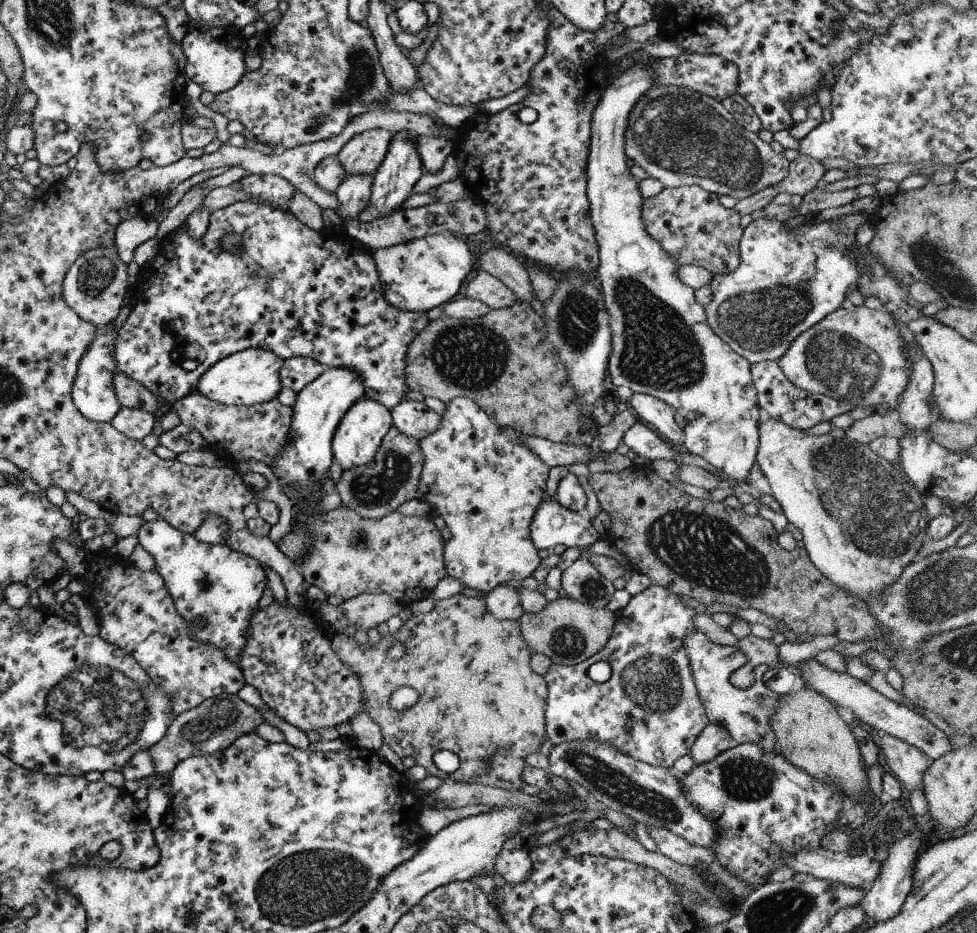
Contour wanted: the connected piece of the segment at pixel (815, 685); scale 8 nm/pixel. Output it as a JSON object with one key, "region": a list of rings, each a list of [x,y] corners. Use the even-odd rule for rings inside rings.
{"region":[[[814,658],[801,661],[799,664],[800,669],[798,672],[795,670],[795,666],[792,666],[791,670],[794,671],[795,676],[803,680],[805,686],[812,688],[815,692],[822,694],[829,700],[833,700],[835,704],[849,708],[853,716],[859,722],[867,724],[867,728],[870,728],[870,730],[899,738],[899,740],[918,748],[932,761],[938,759],[941,755],[947,754],[952,749],[955,741],[947,737],[931,722],[904,705],[887,699],[887,697],[869,687],[867,683],[851,677],[845,671],[842,673],[832,671],[830,668],[819,664]]]}

